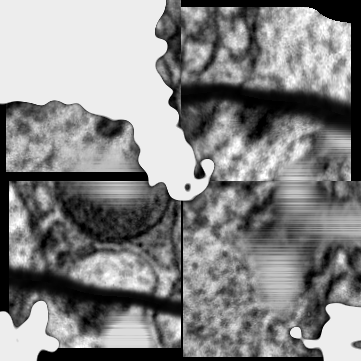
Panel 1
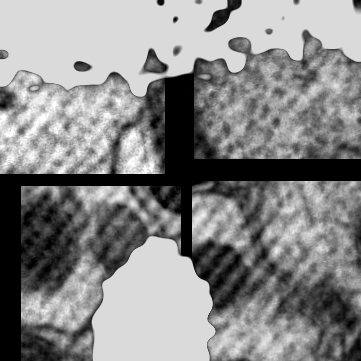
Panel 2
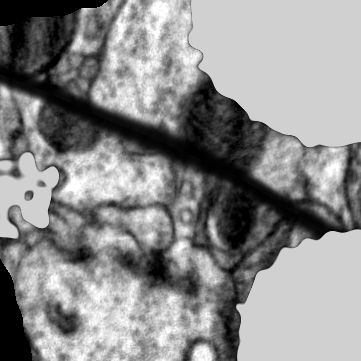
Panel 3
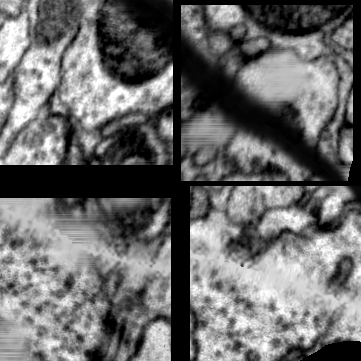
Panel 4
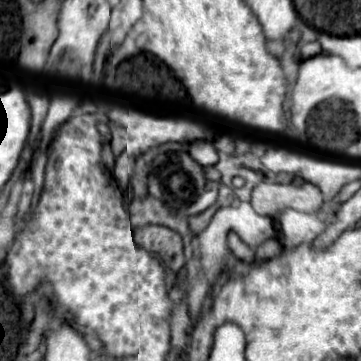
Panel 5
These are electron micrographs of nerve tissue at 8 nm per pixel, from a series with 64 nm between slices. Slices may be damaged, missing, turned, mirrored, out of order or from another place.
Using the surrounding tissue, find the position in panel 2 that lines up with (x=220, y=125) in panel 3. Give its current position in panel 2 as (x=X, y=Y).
(x=38, y=241)

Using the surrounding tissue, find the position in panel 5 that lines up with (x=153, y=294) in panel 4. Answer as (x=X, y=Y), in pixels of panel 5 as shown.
(x=221, y=294)

